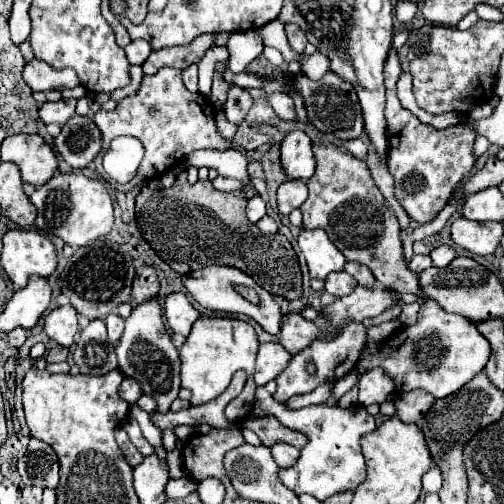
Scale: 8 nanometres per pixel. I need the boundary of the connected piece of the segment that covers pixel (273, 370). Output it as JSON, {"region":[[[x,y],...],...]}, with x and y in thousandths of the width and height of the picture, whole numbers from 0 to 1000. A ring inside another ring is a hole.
{"region":[[[554,679],[518,683],[506,726],[506,762],[526,766],[534,754],[546,754],[569,730],[573,714],[577,702]]]}

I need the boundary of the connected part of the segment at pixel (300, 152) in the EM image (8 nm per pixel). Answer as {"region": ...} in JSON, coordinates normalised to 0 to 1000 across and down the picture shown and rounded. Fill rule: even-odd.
{"region":[[[581,258],[558,278],[558,329],[577,357],[613,357],[625,341],[617,278],[601,258]]]}

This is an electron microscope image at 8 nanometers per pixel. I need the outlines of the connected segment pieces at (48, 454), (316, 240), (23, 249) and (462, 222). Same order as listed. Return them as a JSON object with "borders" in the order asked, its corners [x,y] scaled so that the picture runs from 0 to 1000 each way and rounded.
{"borders":[[[[62,869],[50,905],[34,917],[34,937],[42,940],[54,964],[81,964],[81,968],[113,968],[117,960],[117,913],[109,893]]],[[[597,456],[593,492],[609,516],[617,552],[649,552],[657,540],[677,540],[685,508],[665,492],[641,456]]],[[[18,456],[6,468],[2,528],[30,575],[50,571],[58,548],[101,548],[113,532],[113,496],[105,480],[65,456]]],[[[907,433],[895,444],[895,476],[950,508],[978,504],[990,488],[990,476],[998,468],[998,444],[994,440],[938,440],[923,433]]]]}

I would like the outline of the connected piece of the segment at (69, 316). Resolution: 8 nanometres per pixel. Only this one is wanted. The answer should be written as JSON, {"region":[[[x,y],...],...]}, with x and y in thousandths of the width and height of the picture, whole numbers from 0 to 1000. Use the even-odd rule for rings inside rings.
{"region":[[[141,603],[101,615],[89,631],[89,663],[129,690],[145,683],[153,655],[157,655],[153,615]]]}

